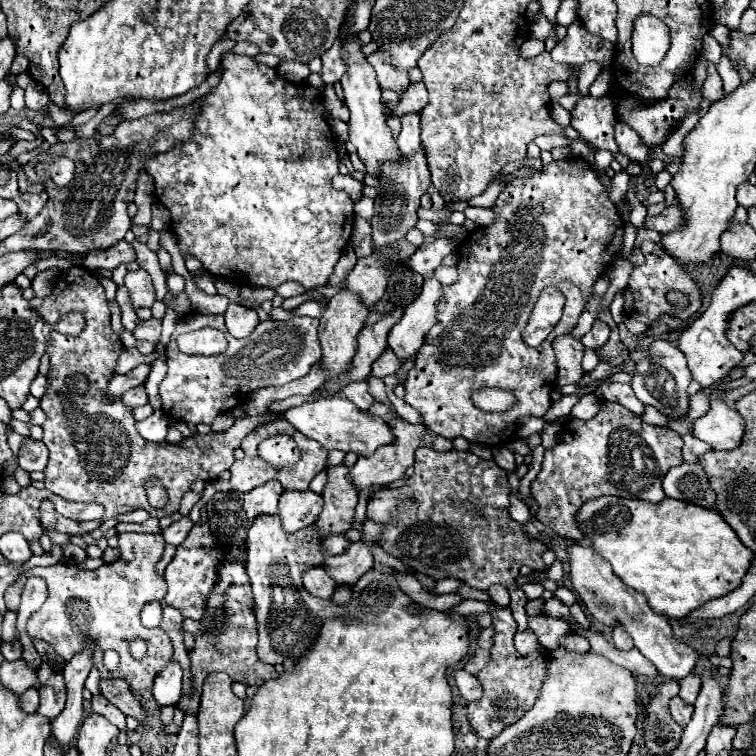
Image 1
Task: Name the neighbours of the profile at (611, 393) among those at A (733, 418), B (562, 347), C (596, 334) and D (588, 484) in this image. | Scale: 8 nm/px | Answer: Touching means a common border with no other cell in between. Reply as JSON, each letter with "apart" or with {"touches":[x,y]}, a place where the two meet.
{"A":"apart","B":"apart","C":"apart","D":{"touches":[620,404]}}

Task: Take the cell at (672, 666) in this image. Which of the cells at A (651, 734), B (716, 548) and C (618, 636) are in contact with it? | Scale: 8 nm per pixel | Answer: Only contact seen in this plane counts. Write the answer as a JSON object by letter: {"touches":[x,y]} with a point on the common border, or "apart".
{"A":{"touches":[670,678]},"B":{"touches":[628,584]},"C":{"touches":[627,633]}}

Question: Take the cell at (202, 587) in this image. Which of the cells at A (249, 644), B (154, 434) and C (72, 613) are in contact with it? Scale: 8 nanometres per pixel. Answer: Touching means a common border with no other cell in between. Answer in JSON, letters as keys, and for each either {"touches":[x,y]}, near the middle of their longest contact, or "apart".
{"A":{"touches":[217,583]},"B":"apart","C":{"touches":[166,587]}}

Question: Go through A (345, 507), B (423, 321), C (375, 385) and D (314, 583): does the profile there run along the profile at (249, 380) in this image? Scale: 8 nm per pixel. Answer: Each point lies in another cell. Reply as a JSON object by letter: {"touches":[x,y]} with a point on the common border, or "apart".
{"A":"apart","B":"apart","C":"apart","D":"apart"}

